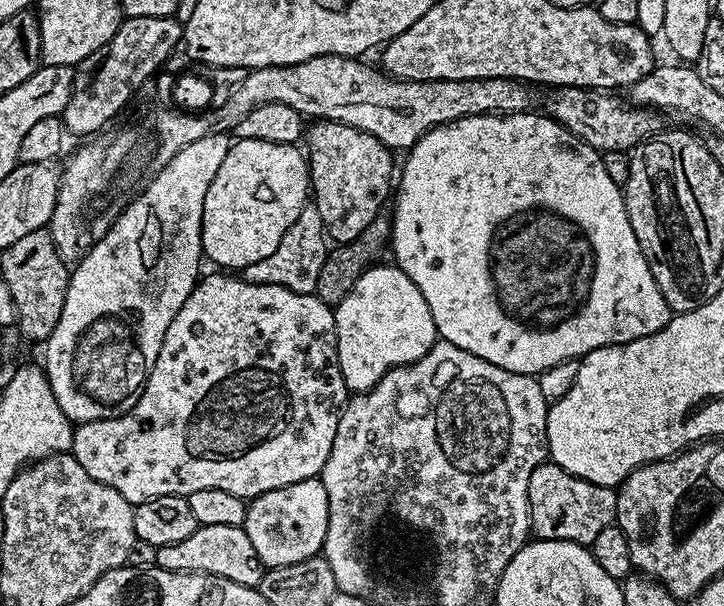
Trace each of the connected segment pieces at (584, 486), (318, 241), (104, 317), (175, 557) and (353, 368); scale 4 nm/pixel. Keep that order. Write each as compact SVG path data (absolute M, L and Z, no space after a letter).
M551 462L539 464L530 474L528 523L538 540L569 540L591 546L601 530L616 524L616 488L586 482Z
M315 203L304 205L302 214L282 234L282 242L278 242L278 250L259 262L250 262L250 266L242 269L243 279L252 284L266 286L286 286L286 290L294 290L298 294L313 294L318 286L318 273L322 271L322 262L326 262L330 251L329 241L326 239L322 214L318 214Z
M211 132L206 138L198 138L198 142L190 142L190 146L178 150L168 165L143 185L144 193L120 217L113 219L107 234L99 237L71 269L66 302L62 302L58 322L42 344L42 367L48 375L50 390L54 390L54 398L58 398L58 406L62 406L62 414L73 425L121 416L132 411L138 402L150 370L158 362L158 350L162 350L162 338L166 338L174 314L182 310L201 279L202 210L206 190L210 190L210 182L214 182L214 174L218 174L218 166L222 166L232 145L228 132Z
M201 524L182 542L157 549L155 567L165 568L171 572L205 572L211 576L230 578L242 586L257 587L265 574L266 565L258 558L250 538L241 526L206 526Z
M391 263L379 264L365 268L358 282L354 282L350 294L346 294L346 298L342 298L342 302L334 308L338 362L342 370L342 378L349 393L352 394L369 392L391 368L422 358L436 345L438 339L434 314L430 314L430 306L426 306L426 298L422 298L422 290L418 290L418 286L410 282L410 278L401 268Z

